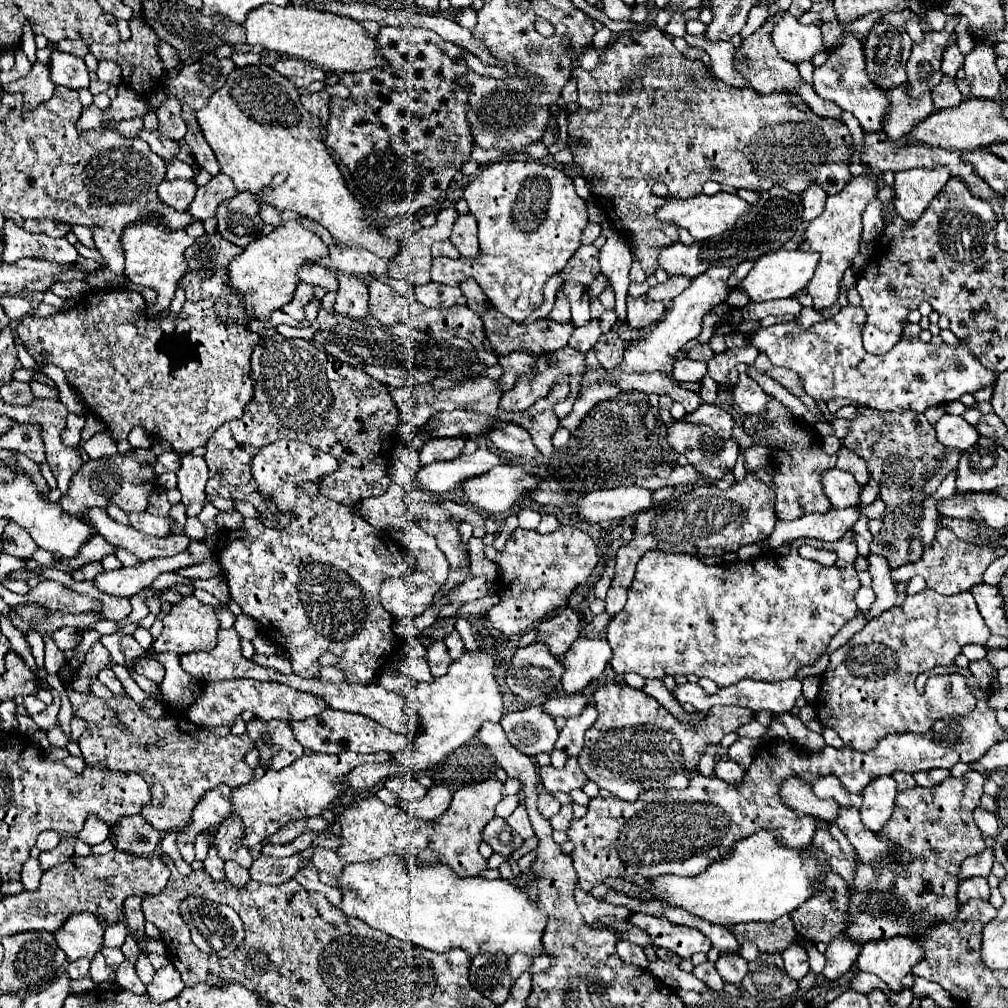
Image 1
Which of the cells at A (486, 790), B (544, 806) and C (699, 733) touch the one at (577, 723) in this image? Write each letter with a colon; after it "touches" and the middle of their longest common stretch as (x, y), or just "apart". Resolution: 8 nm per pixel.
A: apart
B: apart
C: touches (588, 727)

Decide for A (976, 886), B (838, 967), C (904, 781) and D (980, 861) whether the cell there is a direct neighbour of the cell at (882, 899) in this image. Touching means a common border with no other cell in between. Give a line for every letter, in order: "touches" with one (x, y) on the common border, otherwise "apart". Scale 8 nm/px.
A: touches (956, 894)
B: touches (852, 937)
C: touches (907, 790)
D: touches (963, 860)

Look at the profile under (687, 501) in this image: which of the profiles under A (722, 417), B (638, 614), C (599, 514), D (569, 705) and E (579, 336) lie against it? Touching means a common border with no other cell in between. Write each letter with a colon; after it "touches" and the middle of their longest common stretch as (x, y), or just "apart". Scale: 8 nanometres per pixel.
A: apart
B: touches (636, 565)
C: touches (645, 510)
D: apart
E: apart

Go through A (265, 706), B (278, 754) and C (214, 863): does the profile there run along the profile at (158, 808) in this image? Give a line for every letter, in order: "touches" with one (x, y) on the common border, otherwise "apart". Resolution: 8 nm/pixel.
A: touches (192, 723)
B: touches (250, 739)
C: apart

